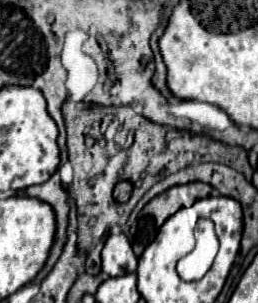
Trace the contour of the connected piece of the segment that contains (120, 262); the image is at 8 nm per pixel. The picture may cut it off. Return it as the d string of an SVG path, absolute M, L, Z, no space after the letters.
M123 233L109 235L101 251L101 259L103 259L103 271L111 277L133 273L137 269L137 257L131 249L129 239Z

